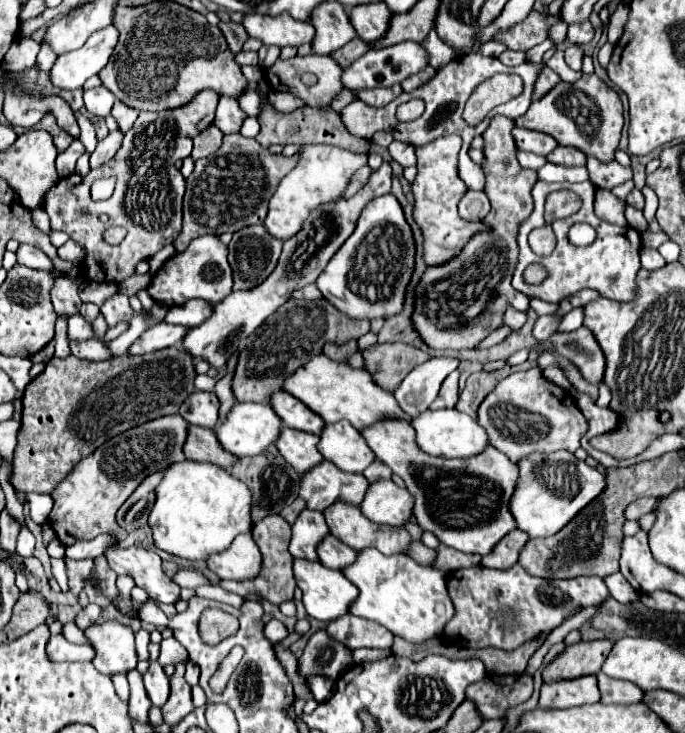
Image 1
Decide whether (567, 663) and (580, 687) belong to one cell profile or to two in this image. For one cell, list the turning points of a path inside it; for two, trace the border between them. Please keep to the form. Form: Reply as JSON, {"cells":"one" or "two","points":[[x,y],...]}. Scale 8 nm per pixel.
{"cells":"two","points":[[544,683],[556,682],[559,680],[572,680],[586,675],[597,675]]}

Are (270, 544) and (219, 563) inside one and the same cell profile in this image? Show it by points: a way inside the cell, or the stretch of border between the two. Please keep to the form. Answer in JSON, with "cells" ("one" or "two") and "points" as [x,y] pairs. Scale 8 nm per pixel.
{"cells":"two","points":[[222,581],[248,582],[253,580],[253,578],[257,578],[261,573],[263,557],[261,549],[253,540],[252,533]]}

